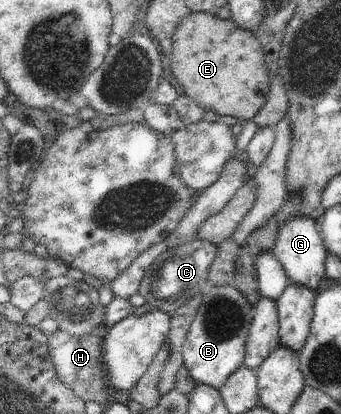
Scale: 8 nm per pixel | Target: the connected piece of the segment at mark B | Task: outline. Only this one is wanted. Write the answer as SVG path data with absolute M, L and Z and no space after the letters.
M232 284L207 287L183 346L183 365L194 381L218 391L224 387L228 377L245 361L245 344L253 318L254 308Z

